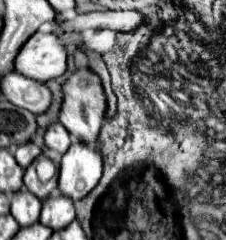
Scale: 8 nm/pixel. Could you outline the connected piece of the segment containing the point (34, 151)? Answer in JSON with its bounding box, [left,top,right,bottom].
[16,143,42,169]

